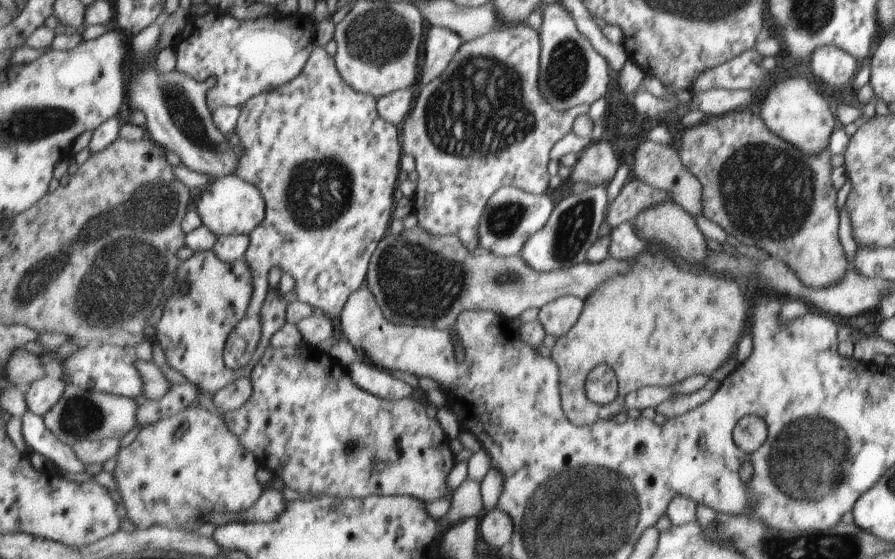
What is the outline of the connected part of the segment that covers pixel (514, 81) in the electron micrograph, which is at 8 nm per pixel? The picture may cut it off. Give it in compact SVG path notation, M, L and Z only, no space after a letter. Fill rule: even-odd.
M525 22L516 27L506 27L497 29L484 36L479 36L471 41L466 41L460 46L460 50L456 52L456 56L452 59L448 72L443 72L444 76L440 75L438 79L432 80L432 84L428 84L420 96L416 92L416 98L413 101L413 107L410 114L404 119L401 124L403 128L403 149L404 154L410 154L415 158L416 172L418 174L416 194L412 199L412 211L417 216L417 226L423 228L432 234L432 236L446 236L456 235L463 241L463 244L472 251L478 247L478 224L480 224L480 216L482 210L488 202L488 198L492 196L499 188L502 187L518 187L520 190L528 194L539 195L546 193L548 190L548 162L550 162L550 150L556 142L564 138L570 130L574 120L580 114L588 114L590 106L577 106L570 108L566 112L556 112L550 108L550 104L544 100L542 92L538 90L538 70L540 68L540 52L542 45L540 44L539 32L534 27L526 24Z

